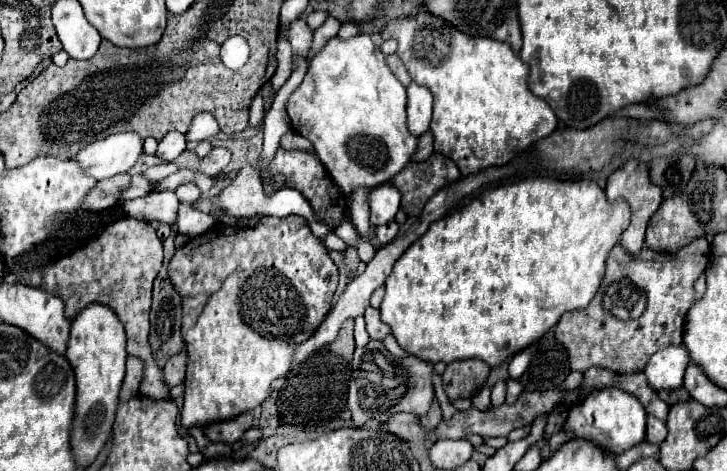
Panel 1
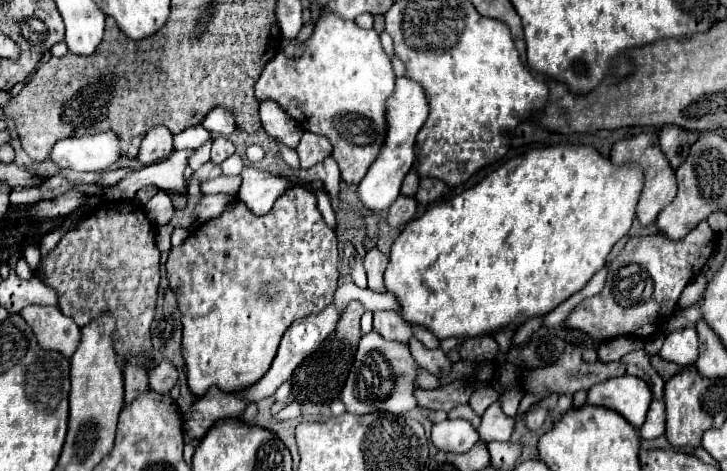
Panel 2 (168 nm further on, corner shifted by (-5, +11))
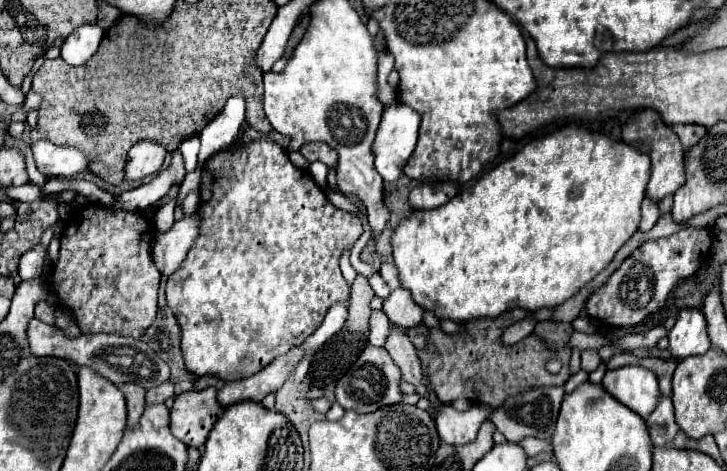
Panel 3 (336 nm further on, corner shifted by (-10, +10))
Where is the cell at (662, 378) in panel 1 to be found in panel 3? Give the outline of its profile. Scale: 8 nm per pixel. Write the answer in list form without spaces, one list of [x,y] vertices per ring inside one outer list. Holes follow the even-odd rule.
[[[681,310],[675,326],[669,332],[669,352],[675,358],[687,358],[693,354],[705,354],[711,348],[707,334],[707,322],[701,310]]]

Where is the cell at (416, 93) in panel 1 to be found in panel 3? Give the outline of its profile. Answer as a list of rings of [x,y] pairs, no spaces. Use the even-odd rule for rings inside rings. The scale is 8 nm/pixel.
[[[393,102],[385,108],[373,142],[375,168],[385,182],[395,182],[403,174],[403,166],[417,144],[417,130],[419,114],[409,106]]]

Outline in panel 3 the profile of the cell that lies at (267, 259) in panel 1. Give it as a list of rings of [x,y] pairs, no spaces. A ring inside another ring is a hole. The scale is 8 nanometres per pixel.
[[[255,140],[255,142],[249,142],[249,144],[241,144],[241,146],[219,150],[203,166],[203,178],[201,178],[199,194],[201,194],[201,204],[199,204],[199,210],[197,210],[199,220],[201,220],[199,236],[195,238],[187,258],[179,266],[179,270],[173,272],[169,276],[169,280],[167,280],[167,288],[165,288],[165,292],[167,292],[167,306],[173,310],[177,322],[181,326],[181,354],[183,354],[187,370],[193,372],[195,376],[215,374],[215,376],[223,378],[225,382],[229,382],[229,380],[239,380],[243,376],[251,376],[251,374],[259,372],[271,360],[275,360],[277,356],[285,354],[291,346],[303,342],[307,336],[311,336],[317,330],[317,326],[323,322],[327,310],[333,304],[347,300],[349,286],[347,286],[347,282],[341,276],[339,258],[363,234],[363,226],[361,226],[361,220],[357,216],[347,214],[347,212],[335,208],[327,200],[325,192],[315,184],[315,180],[309,174],[309,170],[295,168],[291,164],[287,152],[279,144],[275,144],[273,140]]]

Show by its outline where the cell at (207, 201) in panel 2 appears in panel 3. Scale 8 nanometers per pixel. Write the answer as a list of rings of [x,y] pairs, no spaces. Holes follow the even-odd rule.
[[[193,214],[177,220],[171,226],[171,230],[159,232],[155,236],[151,258],[163,276],[171,276],[181,266],[191,244],[197,238],[197,230],[199,230],[199,218]]]

